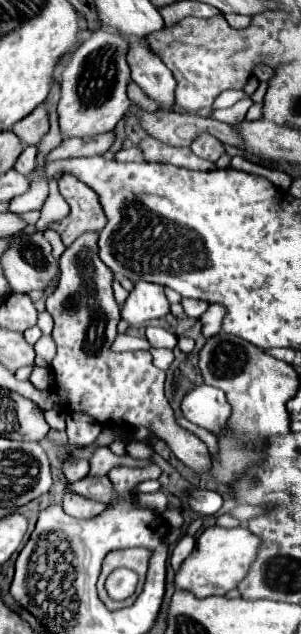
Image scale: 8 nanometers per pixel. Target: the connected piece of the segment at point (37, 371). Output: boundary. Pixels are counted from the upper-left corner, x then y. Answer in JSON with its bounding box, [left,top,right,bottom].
[29,366,53,390]

